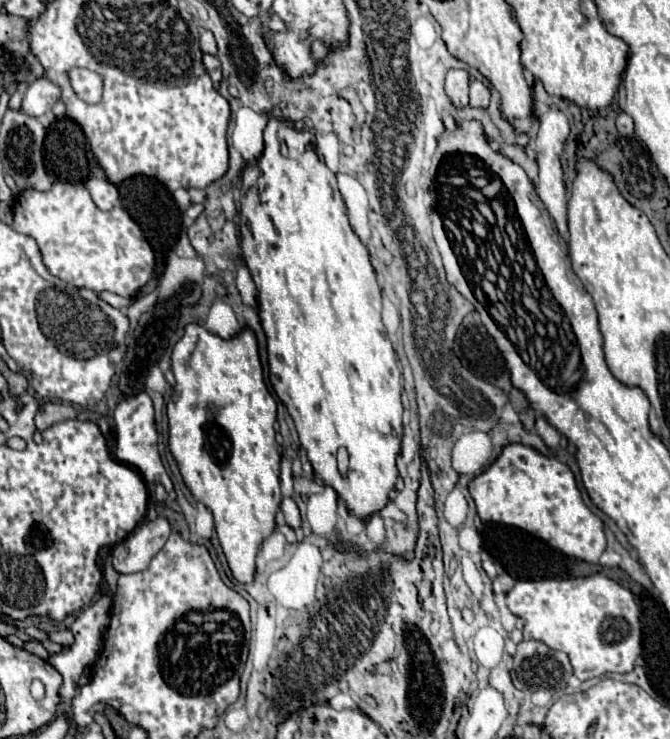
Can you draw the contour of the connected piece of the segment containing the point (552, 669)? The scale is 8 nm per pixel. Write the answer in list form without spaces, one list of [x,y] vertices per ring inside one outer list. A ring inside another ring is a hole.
[[[523,640],[517,644],[513,660],[511,678],[519,690],[557,692],[567,686],[567,680],[573,674],[567,654],[551,650],[537,640]]]

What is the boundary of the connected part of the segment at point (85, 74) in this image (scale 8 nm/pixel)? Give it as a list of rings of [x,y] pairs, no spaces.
[[[73,68],[69,72],[69,78],[71,78],[71,84],[73,84],[73,90],[75,94],[89,102],[89,104],[95,104],[101,100],[101,92],[103,92],[103,80],[99,74],[91,72],[91,70],[85,70],[85,68]]]

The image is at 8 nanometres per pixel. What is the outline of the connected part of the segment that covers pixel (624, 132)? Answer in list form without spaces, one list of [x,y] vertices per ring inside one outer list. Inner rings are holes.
[[[621,112],[617,116],[617,130],[619,136],[630,138],[634,134],[634,122],[631,120],[631,116],[627,116],[625,112]]]

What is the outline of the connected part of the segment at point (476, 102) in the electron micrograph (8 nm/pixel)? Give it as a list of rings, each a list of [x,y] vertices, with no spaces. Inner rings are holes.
[[[473,80],[471,82],[471,94],[469,94],[469,98],[471,98],[471,102],[469,102],[471,106],[487,108],[489,106],[489,98],[491,98],[491,90],[483,82]]]

